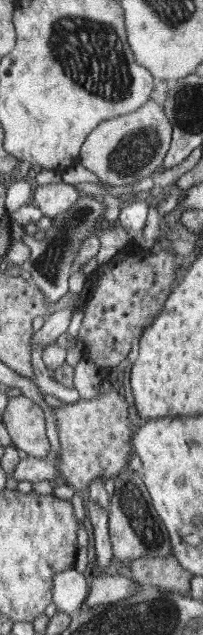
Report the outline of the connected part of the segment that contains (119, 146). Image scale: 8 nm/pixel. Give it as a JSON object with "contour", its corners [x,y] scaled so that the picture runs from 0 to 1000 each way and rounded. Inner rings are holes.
{"contour":[[[739,154],[690,172],[498,192],[463,205],[448,205],[389,236],[379,255],[404,258],[424,268],[463,272],[502,290],[542,288],[542,291],[562,293],[650,291],[793,269],[808,247],[842,228],[847,209],[852,198],[828,191],[803,167],[778,167]]]}

